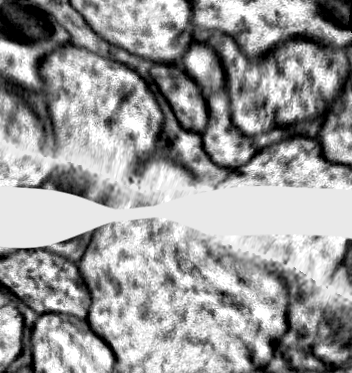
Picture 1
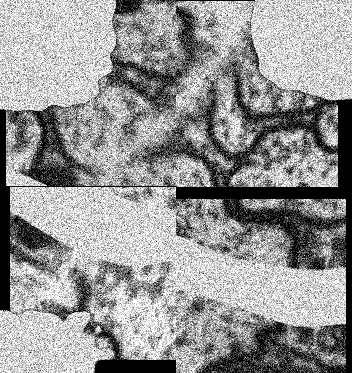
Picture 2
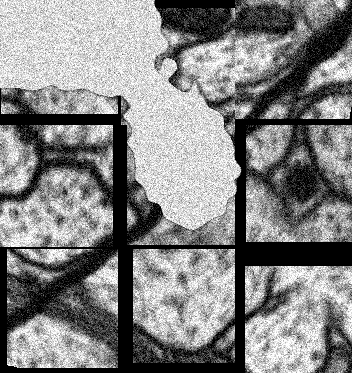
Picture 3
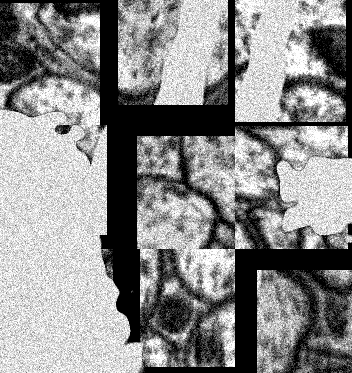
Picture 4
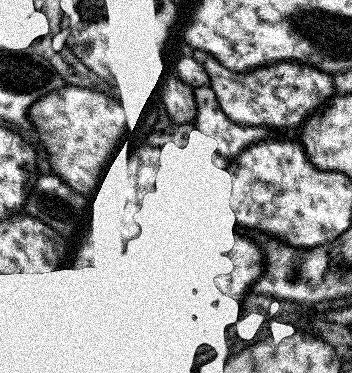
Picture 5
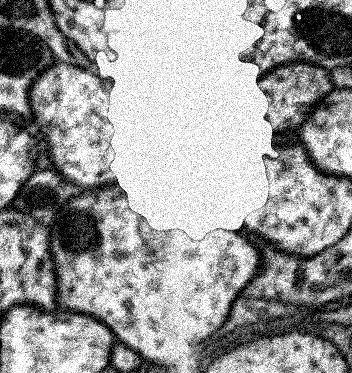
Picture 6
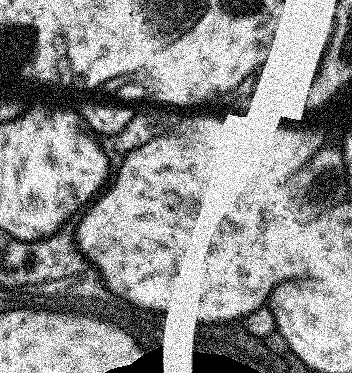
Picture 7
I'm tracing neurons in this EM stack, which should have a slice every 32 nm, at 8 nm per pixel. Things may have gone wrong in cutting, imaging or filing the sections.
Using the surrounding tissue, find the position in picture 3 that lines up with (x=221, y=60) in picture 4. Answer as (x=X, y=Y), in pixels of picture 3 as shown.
(x=145, y=315)

